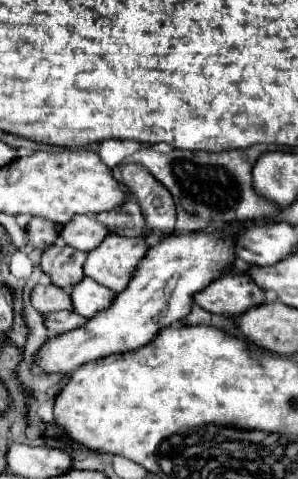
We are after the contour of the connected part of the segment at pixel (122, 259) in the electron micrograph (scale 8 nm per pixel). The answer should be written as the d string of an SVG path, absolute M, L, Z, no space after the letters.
M107 235L95 249L87 253L83 271L87 277L109 287L111 291L123 291L133 267L137 267L141 255L149 249L145 237L121 237Z

